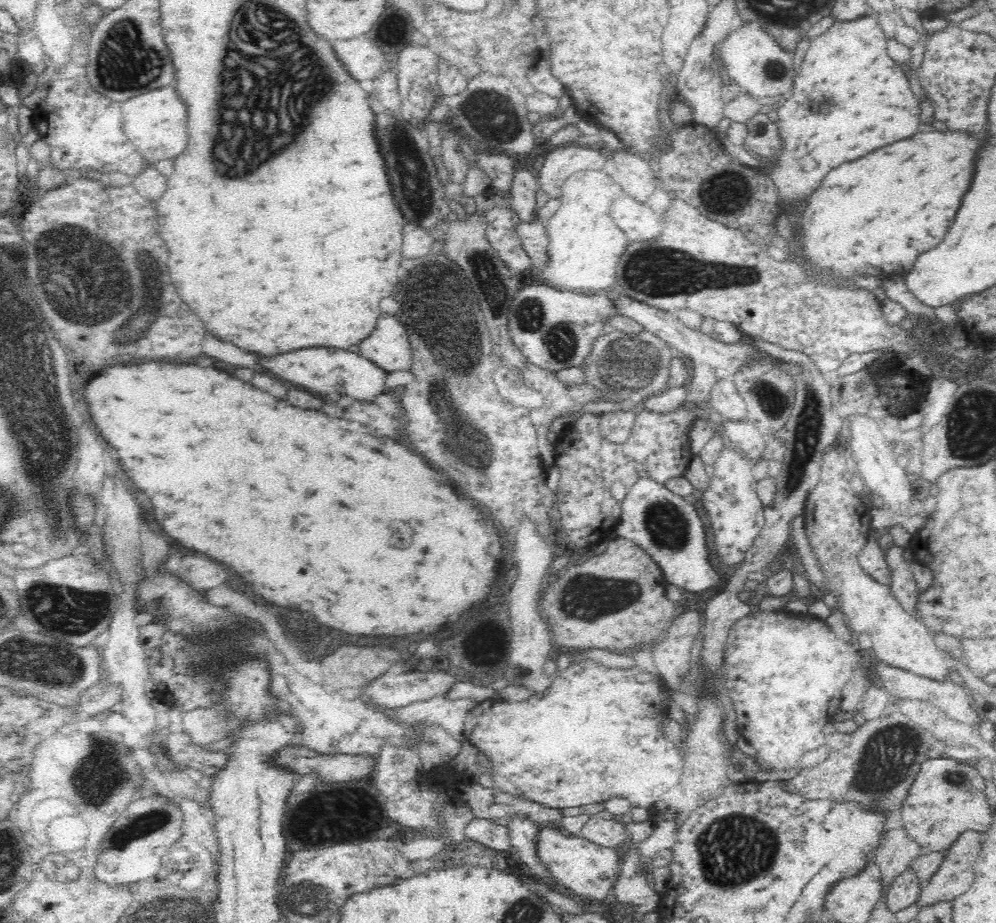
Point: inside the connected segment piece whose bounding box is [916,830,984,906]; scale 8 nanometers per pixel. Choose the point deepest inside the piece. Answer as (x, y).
(954, 874)

